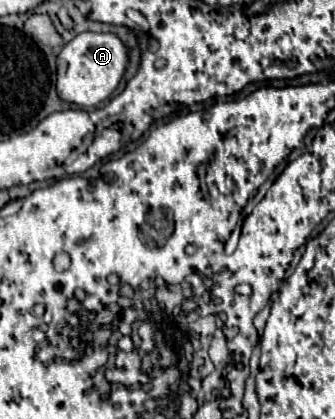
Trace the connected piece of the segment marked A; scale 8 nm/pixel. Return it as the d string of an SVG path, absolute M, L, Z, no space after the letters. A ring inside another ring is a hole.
M81 32L77 34L57 58L57 92L65 102L79 106L97 106L107 100L119 86L129 64L129 48L111 32Z

